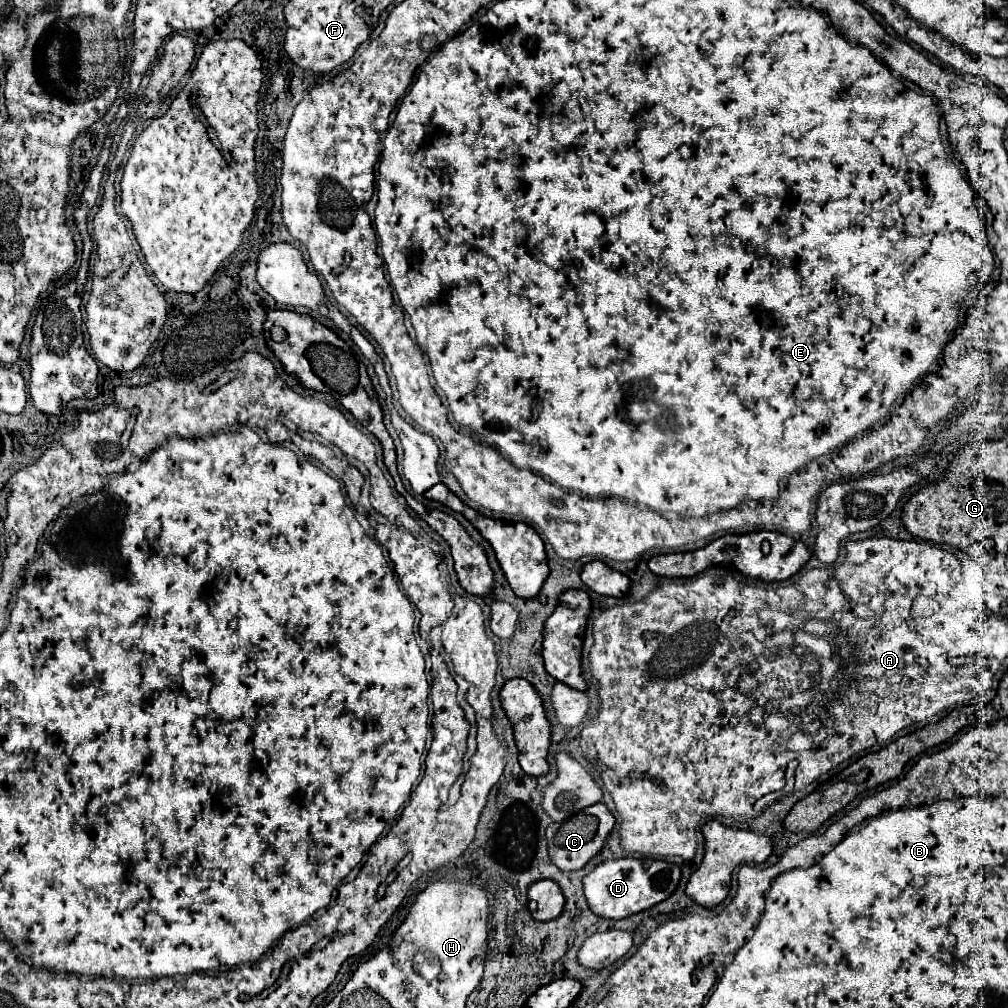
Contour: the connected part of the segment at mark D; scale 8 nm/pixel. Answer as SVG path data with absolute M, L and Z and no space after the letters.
M613 859L595 865L583 877L583 893L587 897L589 909L597 917L605 919L625 919L633 913L649 909L661 901L665 901L681 879L681 869L675 863L657 861L657 859Z

